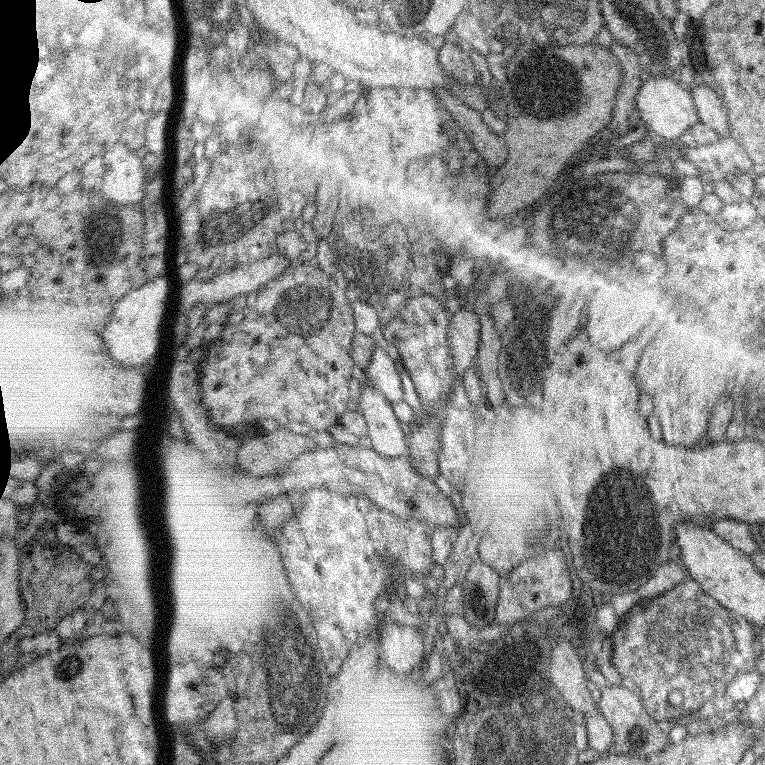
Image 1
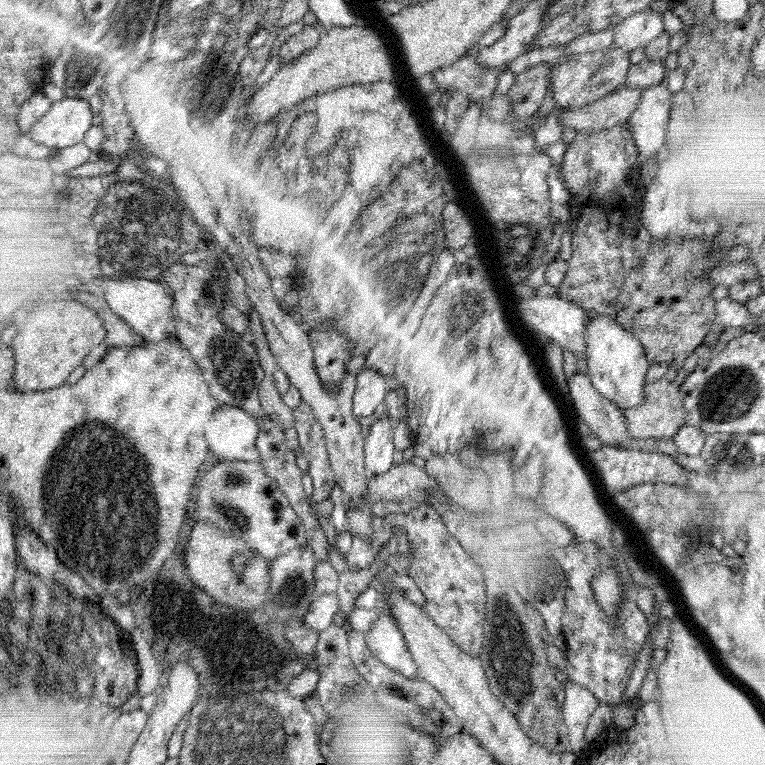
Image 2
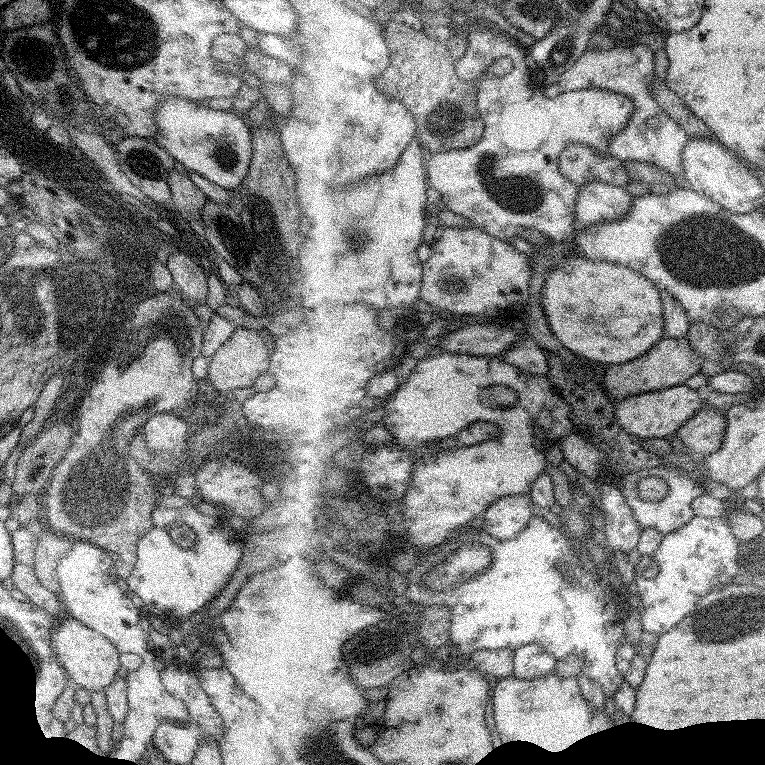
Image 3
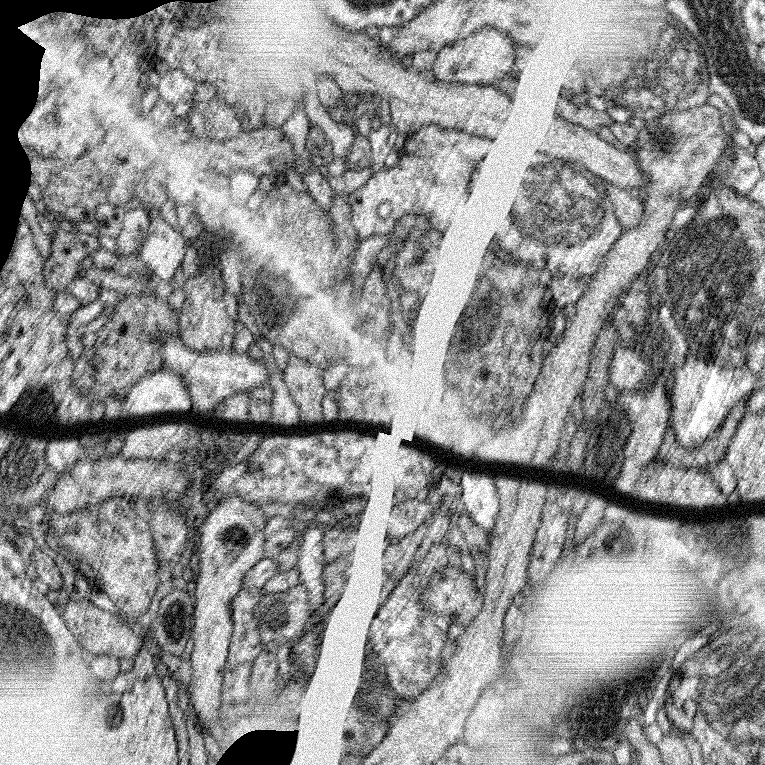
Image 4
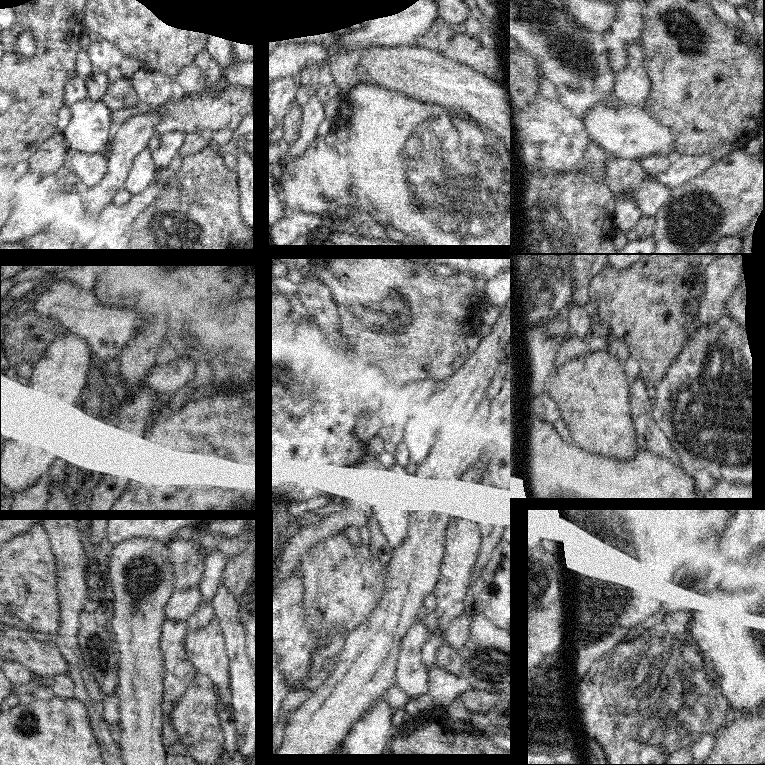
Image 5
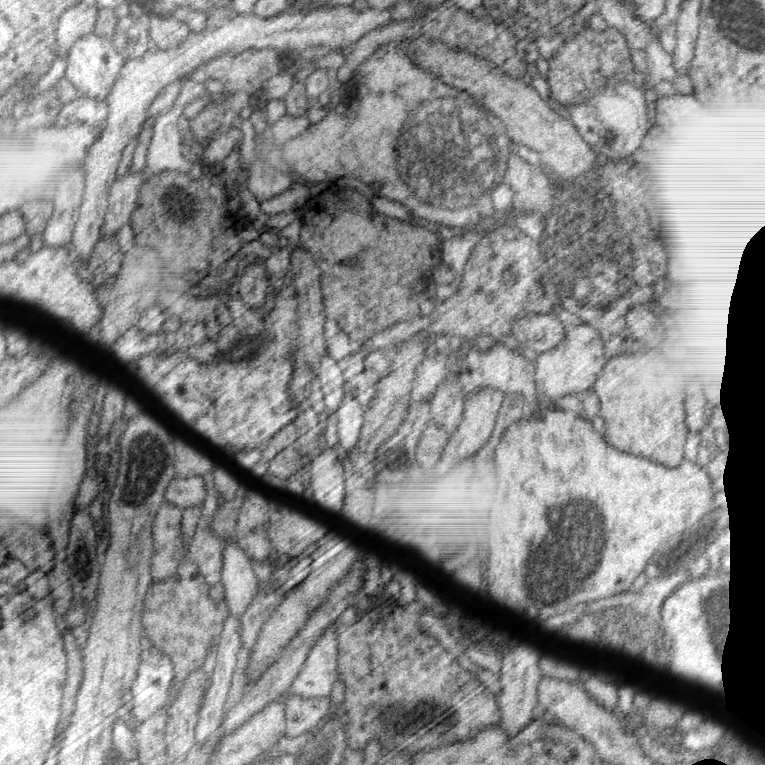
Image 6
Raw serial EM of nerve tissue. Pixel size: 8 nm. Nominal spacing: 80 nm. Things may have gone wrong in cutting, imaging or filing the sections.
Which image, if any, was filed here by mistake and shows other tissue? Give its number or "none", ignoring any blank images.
3

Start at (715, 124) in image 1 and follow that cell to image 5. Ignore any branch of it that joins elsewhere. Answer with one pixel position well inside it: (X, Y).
(633, 91)

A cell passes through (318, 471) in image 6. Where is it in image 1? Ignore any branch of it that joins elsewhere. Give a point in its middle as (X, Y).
(388, 438)

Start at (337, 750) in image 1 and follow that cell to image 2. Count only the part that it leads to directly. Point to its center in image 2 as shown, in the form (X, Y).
(463, 760)

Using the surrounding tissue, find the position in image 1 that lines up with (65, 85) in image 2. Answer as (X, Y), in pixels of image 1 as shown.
(672, 68)

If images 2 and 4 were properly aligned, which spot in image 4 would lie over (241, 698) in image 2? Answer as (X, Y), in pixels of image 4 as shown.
(587, 748)

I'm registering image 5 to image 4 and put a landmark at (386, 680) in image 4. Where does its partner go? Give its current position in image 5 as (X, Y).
(277, 687)

